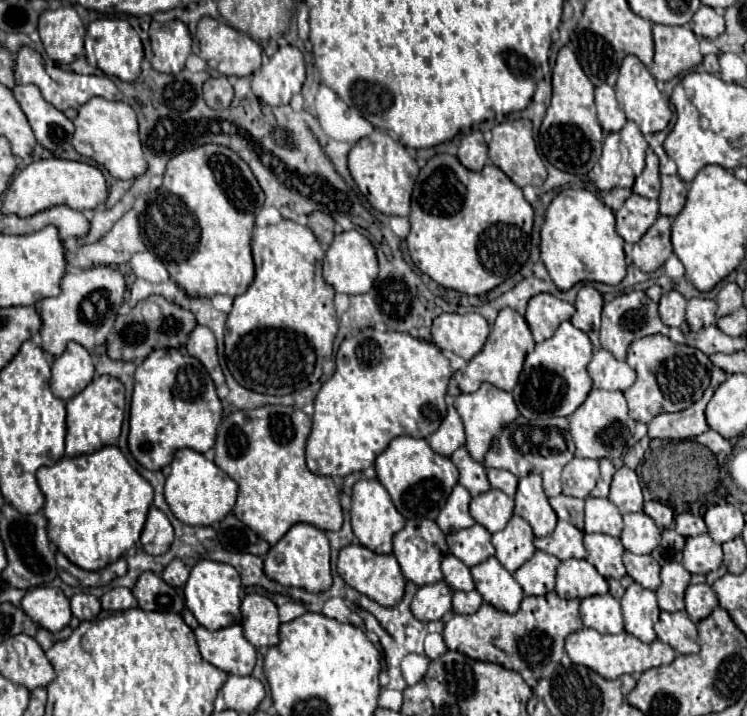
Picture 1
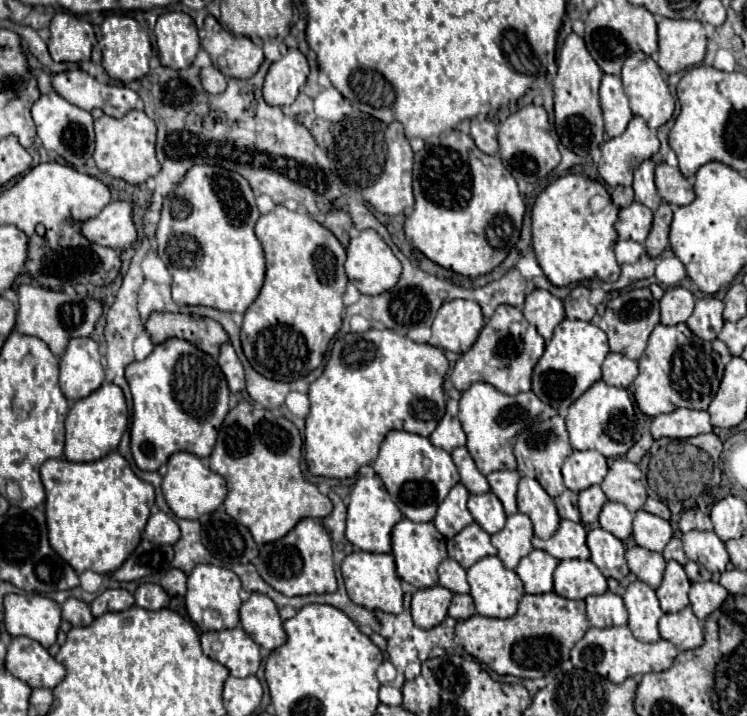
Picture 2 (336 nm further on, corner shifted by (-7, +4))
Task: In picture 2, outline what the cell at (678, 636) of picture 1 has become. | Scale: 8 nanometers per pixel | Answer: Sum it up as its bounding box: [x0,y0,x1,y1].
[658,606,704,650]

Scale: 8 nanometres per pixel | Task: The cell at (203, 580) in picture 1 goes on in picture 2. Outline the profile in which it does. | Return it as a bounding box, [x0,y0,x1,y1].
[186,564,240,628]

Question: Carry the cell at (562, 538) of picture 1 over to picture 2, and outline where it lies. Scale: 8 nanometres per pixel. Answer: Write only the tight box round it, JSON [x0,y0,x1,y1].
[532,520,590,560]

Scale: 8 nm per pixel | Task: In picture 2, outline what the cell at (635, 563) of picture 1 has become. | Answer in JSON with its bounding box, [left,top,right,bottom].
[626,546,666,590]

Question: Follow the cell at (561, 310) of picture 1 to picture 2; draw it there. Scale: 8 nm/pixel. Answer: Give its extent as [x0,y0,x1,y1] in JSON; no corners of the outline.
[524,290,566,342]

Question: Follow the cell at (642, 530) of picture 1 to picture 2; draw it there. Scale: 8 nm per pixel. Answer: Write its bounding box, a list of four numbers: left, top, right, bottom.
[634,510,672,552]

